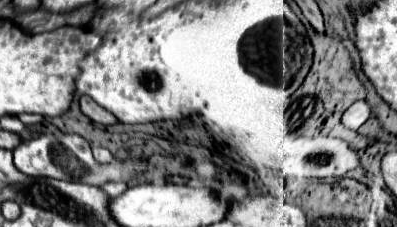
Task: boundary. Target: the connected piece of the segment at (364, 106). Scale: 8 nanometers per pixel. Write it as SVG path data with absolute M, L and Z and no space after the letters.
M357 101L353 103L343 115L341 115L341 125L347 127L347 129L353 129L357 131L371 115L371 107L367 101Z

